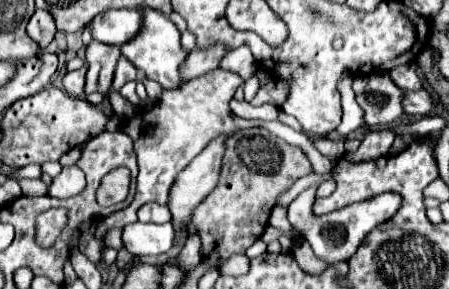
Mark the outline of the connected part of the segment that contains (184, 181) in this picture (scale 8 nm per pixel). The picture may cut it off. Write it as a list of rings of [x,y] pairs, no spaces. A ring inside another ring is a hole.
[[[226,134],[214,138],[206,150],[202,150],[176,178],[172,190],[170,190],[170,202],[168,202],[168,208],[172,212],[172,224],[174,224],[174,230],[178,232],[184,224],[190,222],[192,218],[192,212],[194,208],[216,188],[218,184],[218,176],[220,176],[220,168],[222,168],[222,156],[224,156],[224,142],[226,142]]]

